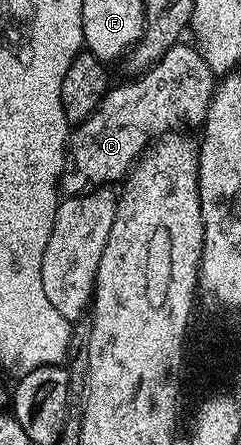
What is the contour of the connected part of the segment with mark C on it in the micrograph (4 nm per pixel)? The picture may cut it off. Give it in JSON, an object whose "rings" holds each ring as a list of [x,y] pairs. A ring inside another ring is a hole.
{"rings":[[[186,42],[173,44],[162,60],[155,62],[141,76],[127,81],[127,84],[115,83],[103,96],[97,110],[71,131],[68,141],[68,167],[63,171],[60,181],[61,191],[66,196],[82,196],[96,188],[117,185],[129,176],[130,169],[141,160],[143,152],[155,140],[167,135],[171,130],[181,129],[181,124],[205,124],[206,111],[216,87],[214,71],[208,66],[208,62],[204,62],[198,49]]]}

